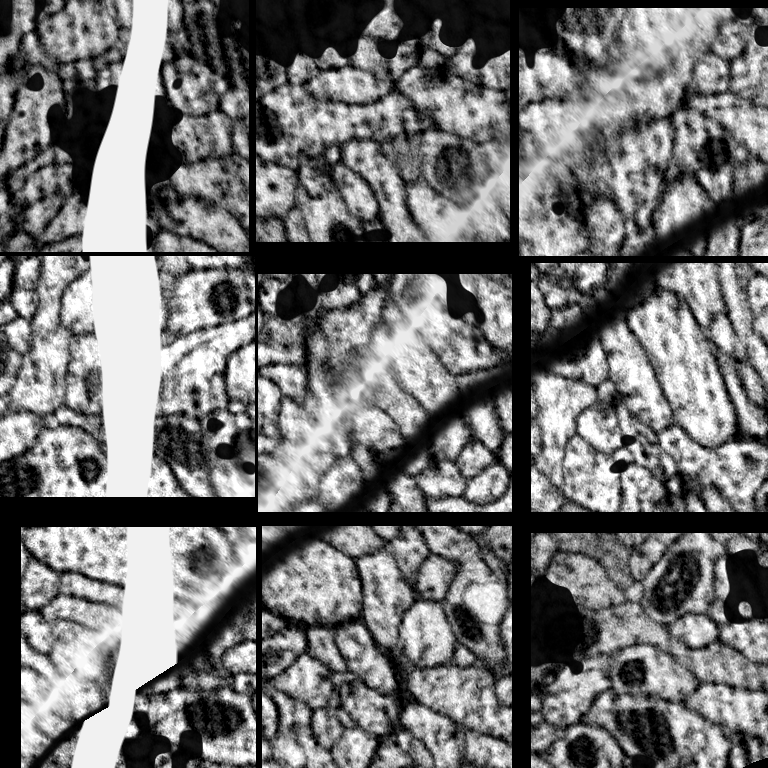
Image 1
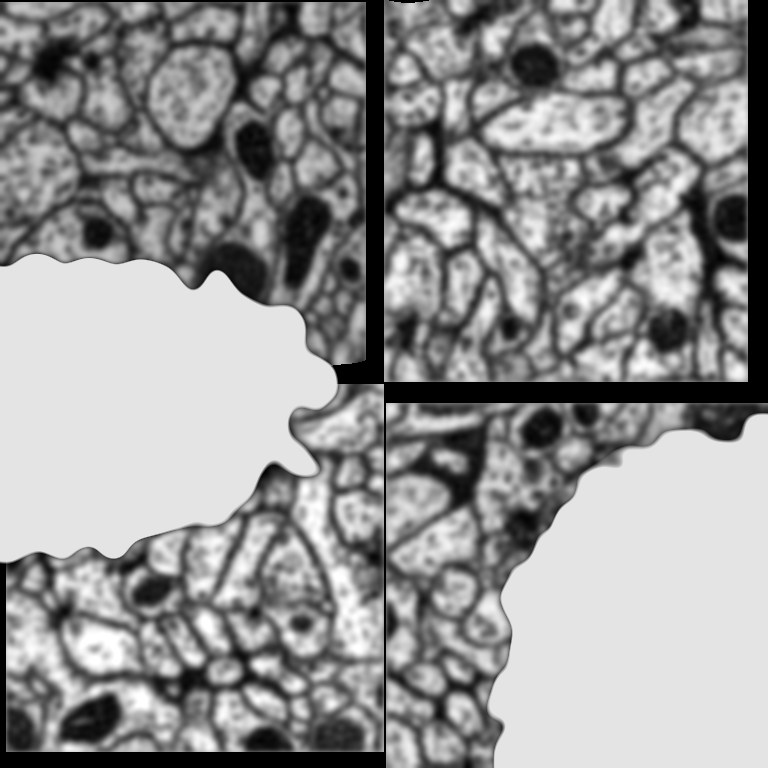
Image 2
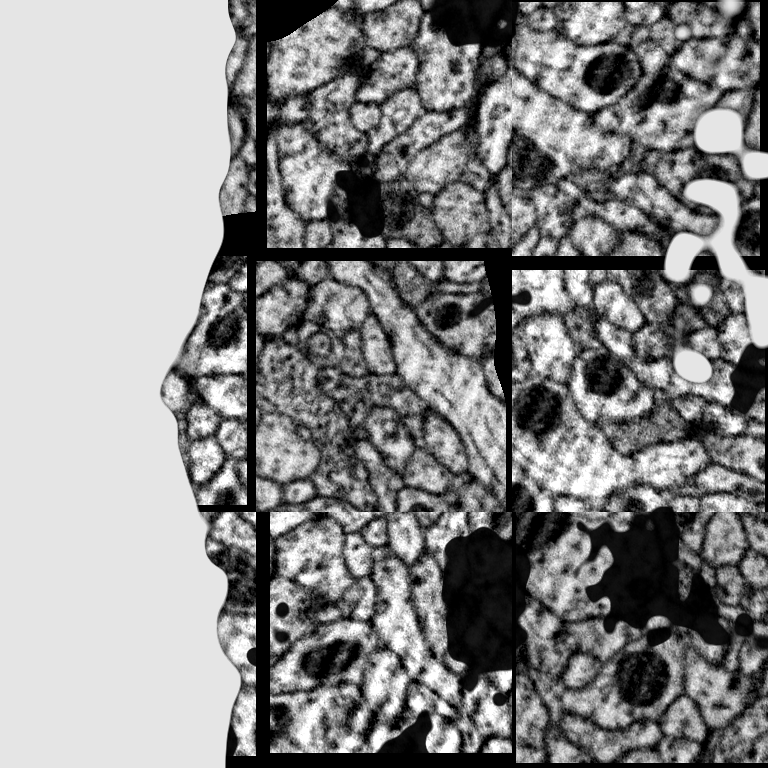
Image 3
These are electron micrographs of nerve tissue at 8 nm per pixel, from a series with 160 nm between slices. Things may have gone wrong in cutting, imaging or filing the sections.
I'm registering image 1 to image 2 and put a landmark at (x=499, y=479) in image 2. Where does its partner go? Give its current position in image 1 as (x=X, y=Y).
(x=726, y=464)

